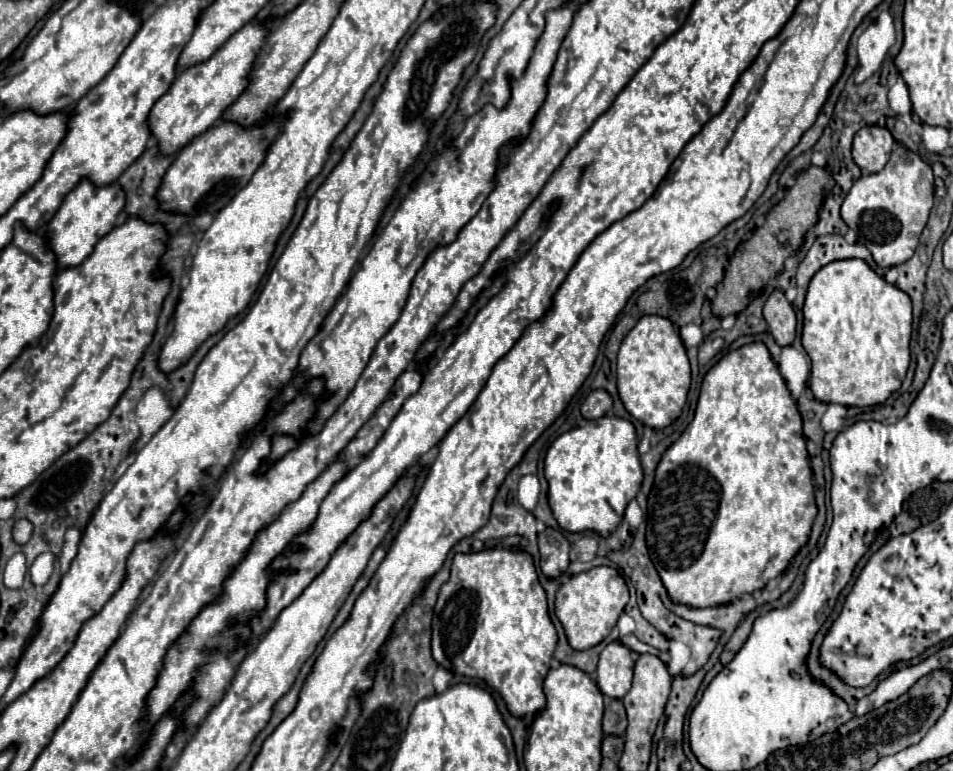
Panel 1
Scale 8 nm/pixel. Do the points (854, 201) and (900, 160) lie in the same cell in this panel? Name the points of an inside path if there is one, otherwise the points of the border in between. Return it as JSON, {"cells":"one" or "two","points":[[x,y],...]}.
{"cells":"one","points":[[865,188]]}

